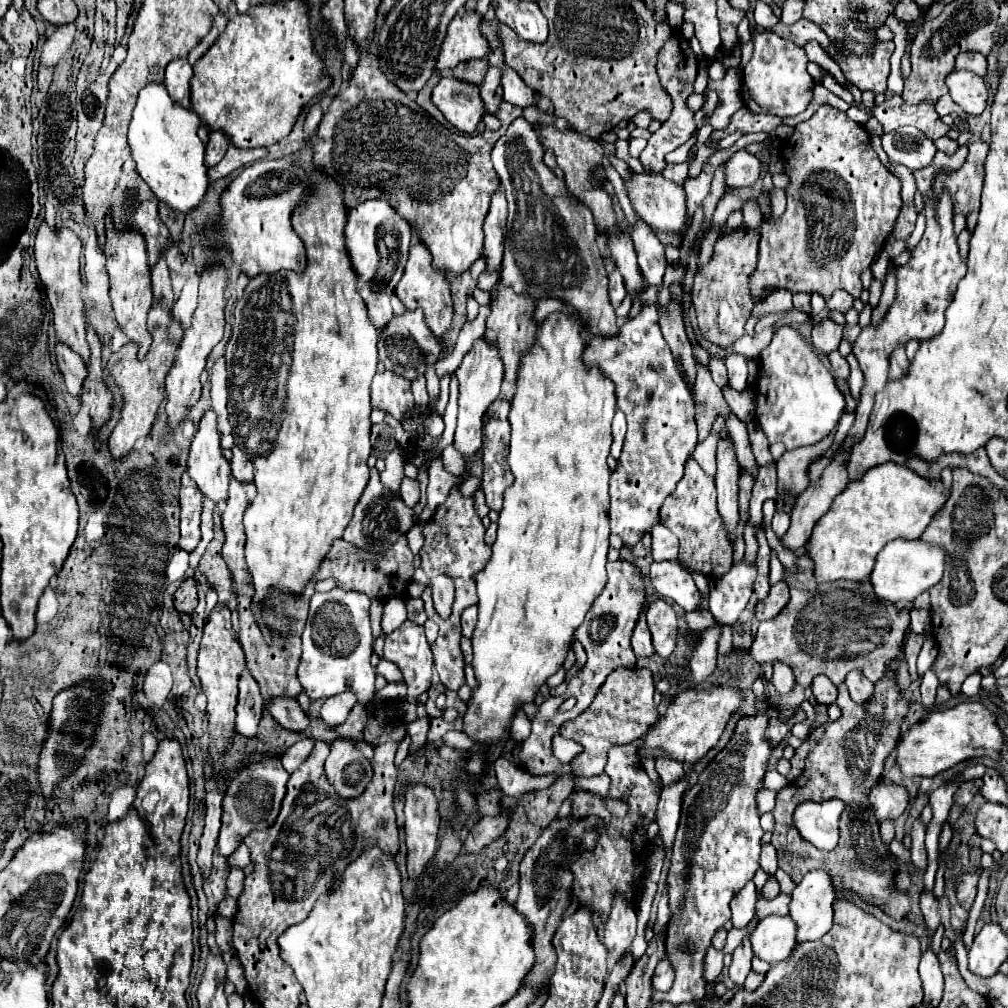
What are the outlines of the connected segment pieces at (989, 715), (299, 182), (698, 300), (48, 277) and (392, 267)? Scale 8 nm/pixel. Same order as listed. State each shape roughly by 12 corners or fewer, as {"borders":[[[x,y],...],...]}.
{"borders":[[[980,701],[936,709],[896,745],[904,777],[998,759],[996,715]],[[282,161],[244,167],[204,227],[248,277],[304,271],[290,213],[308,175]],[[760,229],[732,231],[694,279],[700,333],[732,347],[752,311]],[[42,221],[34,259],[54,329],[88,361],[82,241]],[[388,201],[348,213],[346,249],[370,321],[392,319],[390,295],[412,241]]]}

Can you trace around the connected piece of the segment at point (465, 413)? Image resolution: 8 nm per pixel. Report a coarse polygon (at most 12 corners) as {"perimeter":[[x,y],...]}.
{"perimeter":[[484,339],[464,355],[456,377],[454,447],[474,455],[482,419],[498,399],[502,359]]}

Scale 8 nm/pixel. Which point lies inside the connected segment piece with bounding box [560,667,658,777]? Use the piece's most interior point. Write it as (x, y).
(622, 711)

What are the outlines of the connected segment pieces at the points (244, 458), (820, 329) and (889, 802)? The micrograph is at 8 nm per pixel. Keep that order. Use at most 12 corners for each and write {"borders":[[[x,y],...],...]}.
{"borders":[[[238,445],[234,453],[232,477],[236,481],[252,483],[254,465]],[[822,319],[812,329],[812,343],[824,355],[842,341],[842,325]],[[878,783],[866,793],[878,821],[894,821],[908,805],[902,785]]]}

